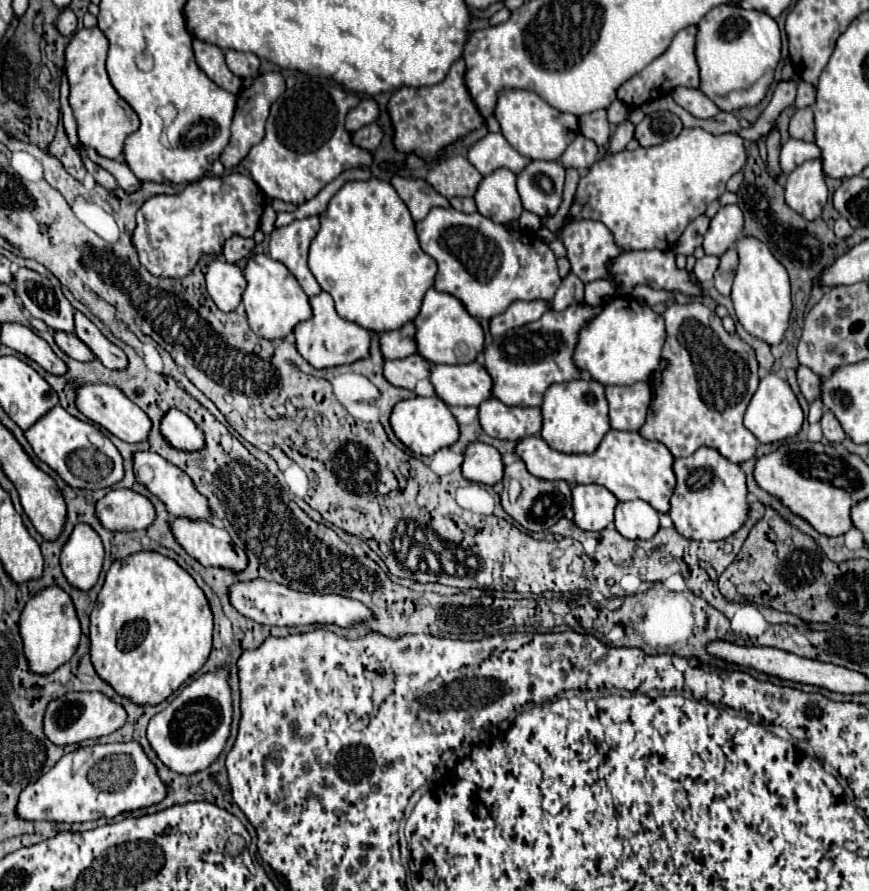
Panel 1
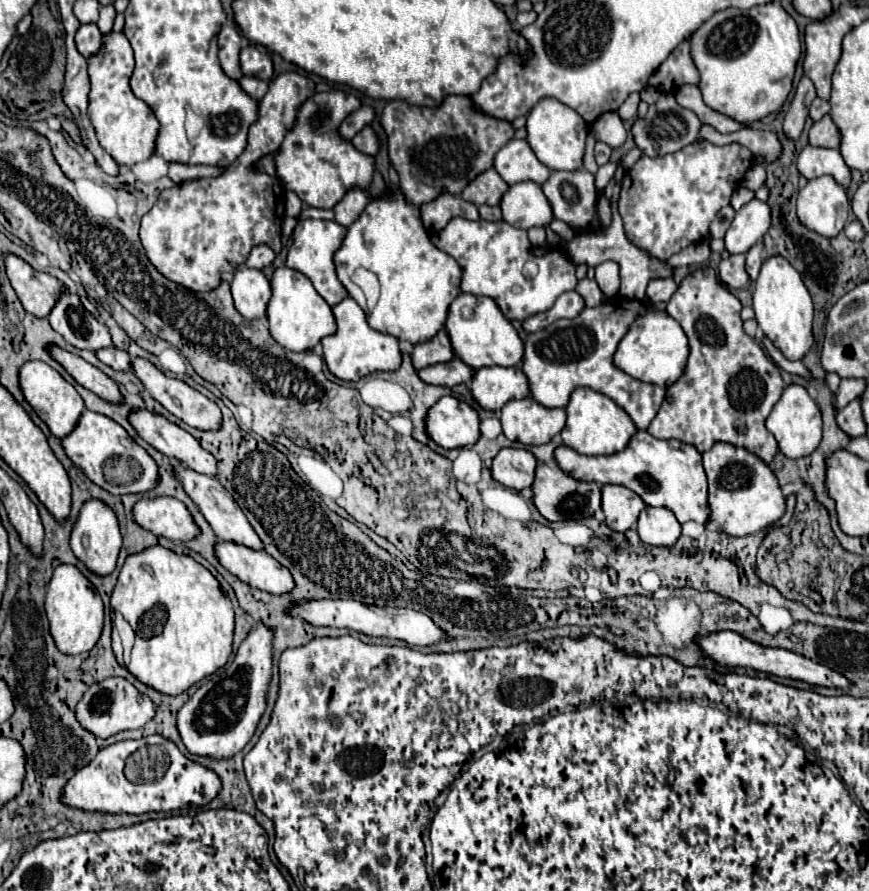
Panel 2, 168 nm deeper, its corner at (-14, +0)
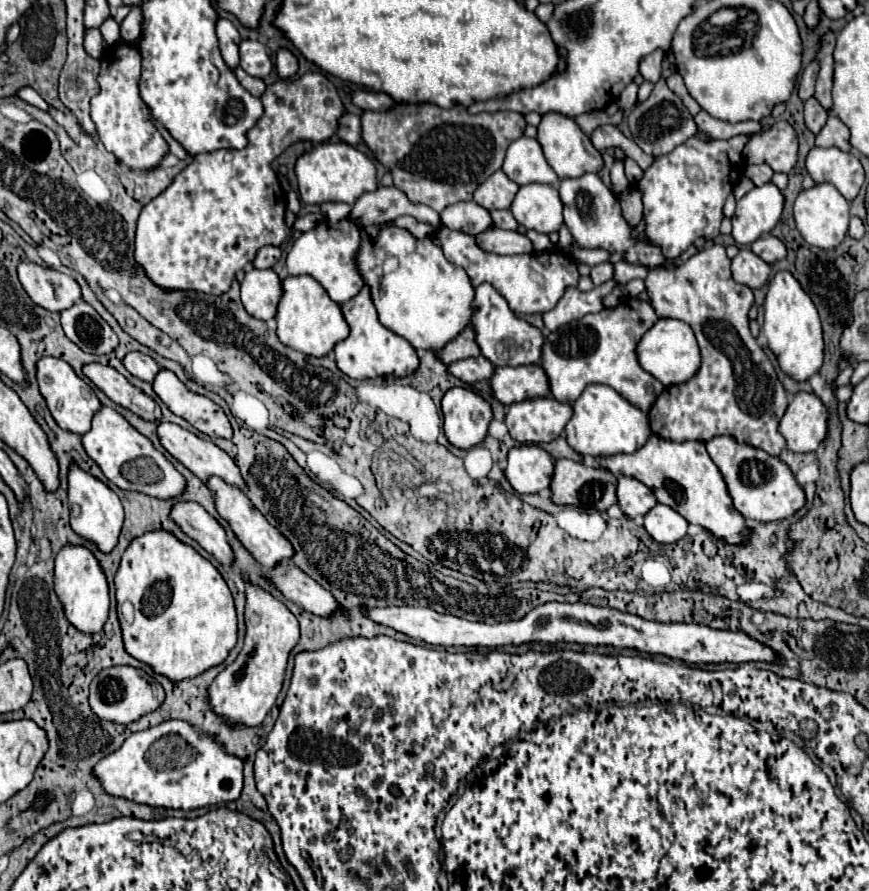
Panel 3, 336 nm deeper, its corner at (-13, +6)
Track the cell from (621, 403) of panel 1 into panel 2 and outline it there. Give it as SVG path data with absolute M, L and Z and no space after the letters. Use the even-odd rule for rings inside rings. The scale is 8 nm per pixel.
M623 297L609 299L601 307L585 307L575 319L557 319L551 327L531 333L525 339L525 357L521 367L529 379L531 397L545 407L567 407L569 397L577 387L591 387L619 403L639 429L647 429L665 399L665 389L643 383L623 373L613 363L619 341L633 321L645 313L647 305L643 301Z

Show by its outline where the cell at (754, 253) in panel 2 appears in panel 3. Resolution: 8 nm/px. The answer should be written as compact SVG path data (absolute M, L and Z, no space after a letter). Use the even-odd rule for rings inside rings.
M770 233L762 235L762 237L760 237L758 241L754 241L750 247L752 247L752 251L754 251L762 261L766 261L766 263L774 263L774 261L786 257L786 247L784 247L784 243L782 243L780 239L776 239L774 235L770 235Z

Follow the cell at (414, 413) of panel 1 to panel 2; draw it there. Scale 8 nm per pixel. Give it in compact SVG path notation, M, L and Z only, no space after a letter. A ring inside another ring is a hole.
M445 395L429 409L427 431L443 449L475 445L481 437L479 415L469 403L453 395Z

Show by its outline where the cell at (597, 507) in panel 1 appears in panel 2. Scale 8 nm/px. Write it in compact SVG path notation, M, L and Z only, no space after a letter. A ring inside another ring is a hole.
M603 485L601 505L607 525L615 531L627 531L635 527L639 513L647 507L637 493L623 485Z

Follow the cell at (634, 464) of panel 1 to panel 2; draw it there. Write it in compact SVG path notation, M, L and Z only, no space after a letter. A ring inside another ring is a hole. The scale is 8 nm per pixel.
M637 431L631 437L631 443L613 455L603 457L587 457L565 445L555 451L555 459L563 471L579 481L595 481L595 483L617 483L635 491L647 505L665 507L675 513L679 523L697 521L705 525L709 521L711 509L707 503L707 475L701 463L701 453L687 443L681 441L661 441L649 435L647 431Z

